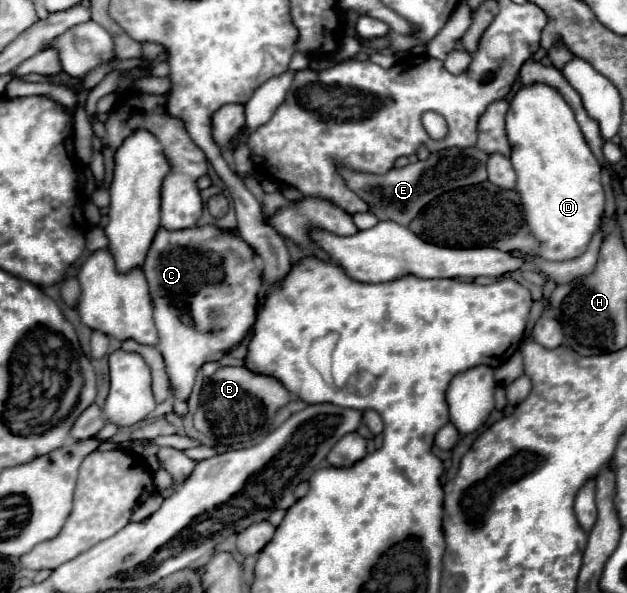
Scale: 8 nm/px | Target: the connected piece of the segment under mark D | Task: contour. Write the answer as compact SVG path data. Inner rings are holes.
M536 83L532 87L522 87L510 103L506 115L506 133L512 145L510 161L518 175L516 191L522 197L526 223L538 241L538 255L548 261L566 261L580 257L586 251L592 235L600 229L606 193L600 181L602 167L590 151L570 105L562 99L562 95L556 89L548 85Z

